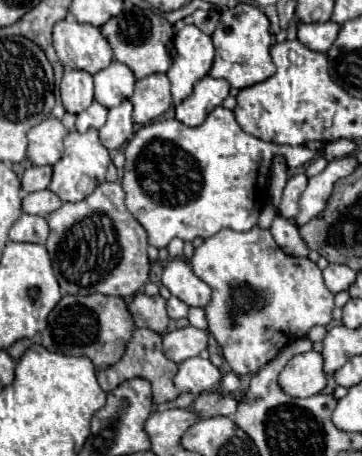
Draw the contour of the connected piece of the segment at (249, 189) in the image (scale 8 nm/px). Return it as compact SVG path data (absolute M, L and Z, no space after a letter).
M222 106L210 112L206 122L196 128L190 128L178 120L156 120L142 126L124 148L126 172L122 178L122 188L126 194L126 208L144 226L148 232L148 242L156 248L166 248L172 238L180 238L184 242L194 238L210 238L222 228L246 232L258 222L258 214L262 210L258 192L266 186L272 158L282 154L290 168L298 168L321 153L324 151L308 150L304 146L276 146L272 142L258 140L238 126L232 110Z

